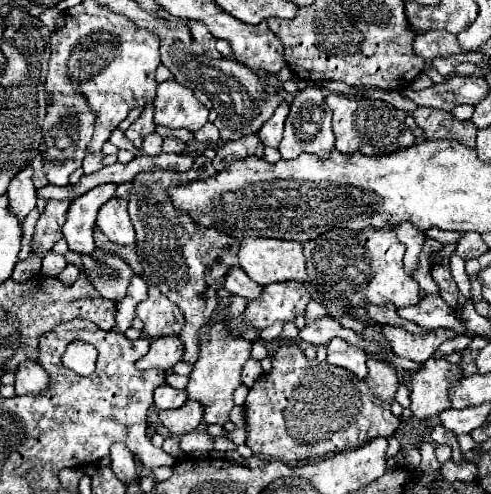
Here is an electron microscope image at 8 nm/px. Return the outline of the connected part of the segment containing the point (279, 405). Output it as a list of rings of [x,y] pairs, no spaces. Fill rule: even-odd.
[[[287,345],[281,347],[275,357],[273,357],[273,371],[267,375],[261,375],[245,401],[245,419],[249,427],[249,449],[267,459],[277,459],[285,463],[295,463],[295,461],[305,461],[305,459],[317,459],[325,455],[335,455],[341,451],[351,451],[357,447],[363,447],[371,439],[377,437],[391,437],[397,427],[399,419],[391,413],[391,403],[399,387],[397,373],[391,365],[383,363],[377,357],[371,357],[367,361],[367,369],[371,373],[371,379],[359,381],[355,375],[349,371],[343,371],[341,367],[329,365],[329,363],[317,363],[315,359],[309,361],[303,351],[297,345]],[[373,397],[381,397],[385,405],[377,407],[373,405]]]

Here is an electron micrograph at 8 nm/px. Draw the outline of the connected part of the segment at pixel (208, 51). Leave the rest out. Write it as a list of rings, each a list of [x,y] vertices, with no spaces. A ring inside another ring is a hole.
[[[189,21],[189,25],[191,25],[193,39],[203,47],[205,55],[209,55],[211,59],[221,59],[223,55],[215,49],[215,37],[207,31],[207,27],[203,23],[199,23],[199,21]]]

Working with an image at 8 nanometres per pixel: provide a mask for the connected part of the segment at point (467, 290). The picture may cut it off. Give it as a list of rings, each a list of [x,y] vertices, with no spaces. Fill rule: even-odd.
[[[453,253],[449,257],[449,267],[451,267],[451,275],[453,275],[459,291],[465,295],[467,301],[471,301],[471,285],[469,285],[469,279],[465,275],[465,261],[457,253]]]

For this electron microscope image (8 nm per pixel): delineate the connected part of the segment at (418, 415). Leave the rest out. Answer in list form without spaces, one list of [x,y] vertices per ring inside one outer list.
[[[431,357],[423,363],[421,371],[411,375],[411,413],[415,419],[423,421],[449,409],[449,385],[461,379],[459,365],[451,365],[441,357]]]

